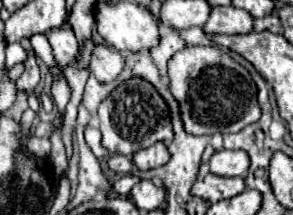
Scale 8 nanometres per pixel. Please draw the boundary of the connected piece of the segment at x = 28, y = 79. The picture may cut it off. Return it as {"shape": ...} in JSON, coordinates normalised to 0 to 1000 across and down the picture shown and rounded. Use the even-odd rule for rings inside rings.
{"shape":[[[82,181],[82,200],[75,200],[75,219],[89,228],[89,247],[96,247],[96,274],[82,284],[82,302],[89,302],[89,330],[75,340],[75,358],[55,377],[55,405],[68,414],[68,423],[116,423],[116,405],[123,405],[123,386],[130,386],[130,302],[123,302],[123,256],[116,256],[116,228],[109,228],[109,209],[102,209],[102,191],[96,181]]]}

